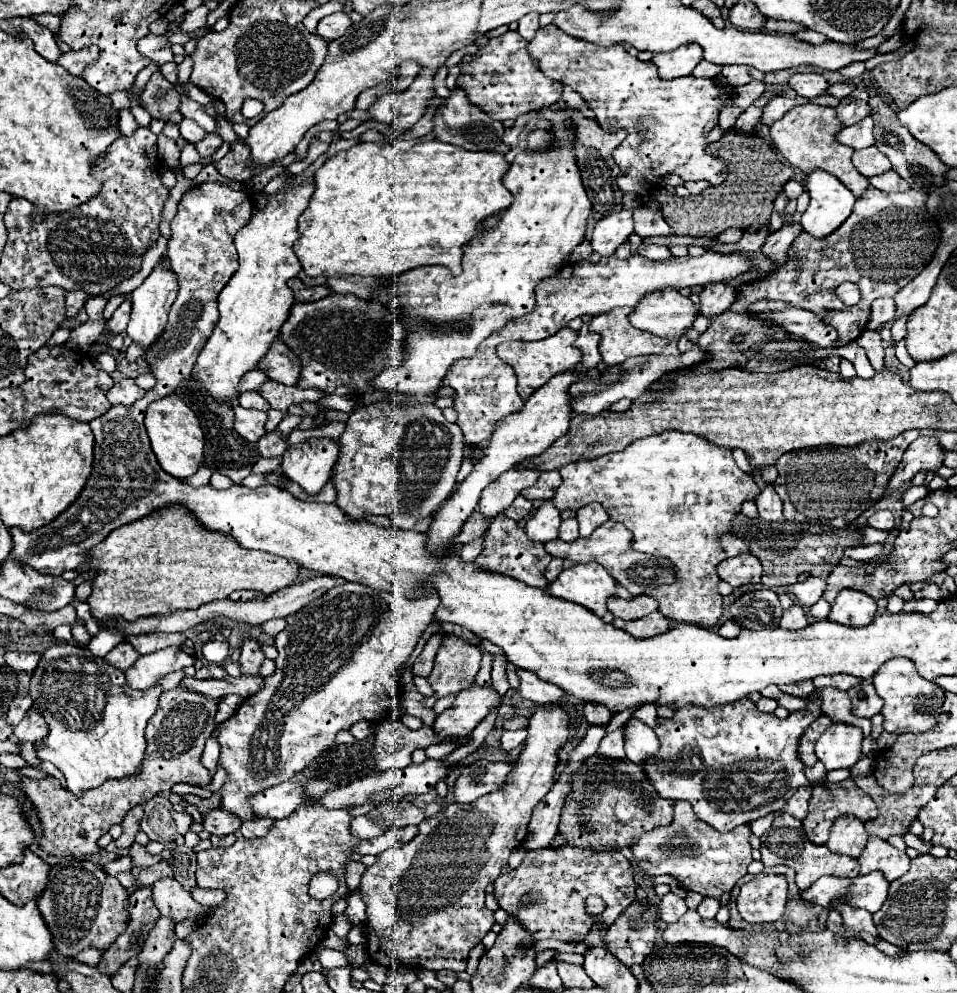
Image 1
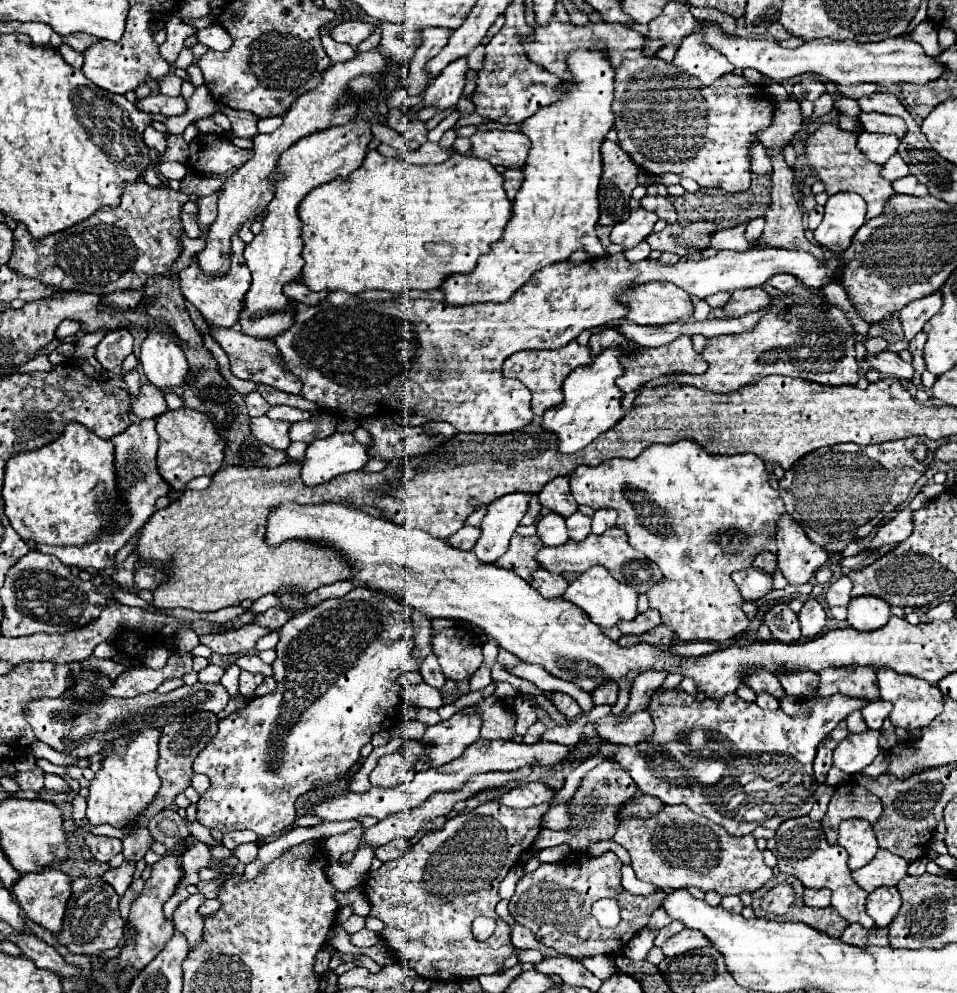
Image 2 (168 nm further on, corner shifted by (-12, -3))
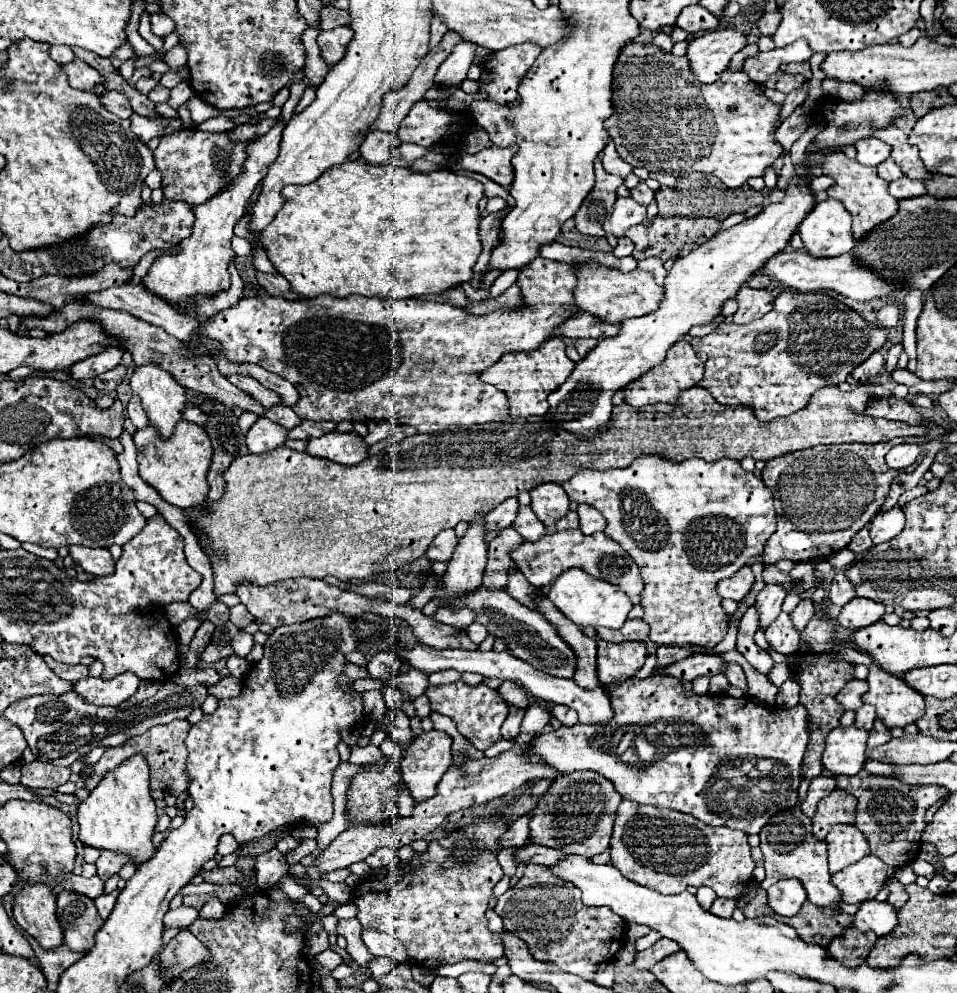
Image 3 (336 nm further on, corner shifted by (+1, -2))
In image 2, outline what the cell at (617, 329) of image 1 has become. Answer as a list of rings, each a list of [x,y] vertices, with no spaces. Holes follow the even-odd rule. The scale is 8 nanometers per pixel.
[[[681,336],[681,338],[677,338],[675,342],[671,342],[669,346],[663,346],[663,348],[639,348],[639,352],[629,354],[627,358],[621,358],[621,362],[625,366],[625,376],[617,378],[617,386],[623,392],[637,392],[647,382],[651,382],[659,376],[665,376],[665,374],[679,374],[679,372],[703,374],[707,370],[707,362],[703,360],[703,356],[699,352],[695,352],[689,336]]]

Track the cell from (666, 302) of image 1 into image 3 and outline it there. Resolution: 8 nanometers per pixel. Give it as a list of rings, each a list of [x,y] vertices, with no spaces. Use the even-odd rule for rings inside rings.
[[[580,263],[578,285],[574,289],[576,305],[582,311],[600,317],[602,321],[620,323],[632,317],[642,317],[646,313],[656,311],[660,307],[662,297],[664,297],[664,289],[654,281],[654,275],[648,271],[634,269],[630,273],[622,273],[596,263]]]

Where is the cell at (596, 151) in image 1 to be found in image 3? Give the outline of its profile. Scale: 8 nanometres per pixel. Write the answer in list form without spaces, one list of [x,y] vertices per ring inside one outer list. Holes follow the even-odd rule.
[[[594,161],[596,169],[596,185],[584,199],[580,211],[576,213],[576,229],[584,235],[606,235],[602,225],[610,219],[616,203],[616,189],[622,185],[622,179],[604,171],[602,161]]]

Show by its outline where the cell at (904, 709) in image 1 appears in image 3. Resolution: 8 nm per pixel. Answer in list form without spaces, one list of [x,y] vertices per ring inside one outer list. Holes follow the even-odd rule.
[[[864,655],[862,663],[868,665],[868,693],[862,697],[864,703],[876,707],[878,719],[890,727],[904,727],[916,723],[924,713],[924,697],[916,689],[908,687],[902,677],[894,677]]]

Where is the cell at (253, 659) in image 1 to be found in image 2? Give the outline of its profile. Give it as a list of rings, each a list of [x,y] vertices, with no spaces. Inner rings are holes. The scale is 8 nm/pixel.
[[[241,672],[241,676],[239,676],[239,694],[243,694],[245,698],[253,698],[253,692],[261,682],[263,682],[261,674]]]

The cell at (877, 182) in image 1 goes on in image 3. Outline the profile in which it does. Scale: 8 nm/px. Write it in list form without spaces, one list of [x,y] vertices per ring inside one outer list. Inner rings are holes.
[[[900,177],[896,181],[890,181],[888,191],[896,199],[908,199],[908,197],[918,197],[918,195],[926,193],[922,181],[914,181],[914,179],[908,179],[908,177]]]

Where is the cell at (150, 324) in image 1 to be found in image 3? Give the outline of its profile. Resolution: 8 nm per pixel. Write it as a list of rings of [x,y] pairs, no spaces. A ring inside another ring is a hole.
[[[146,363],[134,369],[130,389],[142,399],[150,423],[158,427],[162,437],[170,437],[178,419],[182,419],[182,409],[186,409],[184,387],[178,385],[158,363]]]

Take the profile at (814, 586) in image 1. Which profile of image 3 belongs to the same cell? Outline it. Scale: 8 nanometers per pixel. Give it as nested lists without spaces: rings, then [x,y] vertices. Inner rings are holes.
[[[836,573],[832,583],[830,583],[830,591],[828,591],[828,599],[834,605],[846,605],[850,599],[854,597],[854,585],[848,581],[848,577],[844,573]]]

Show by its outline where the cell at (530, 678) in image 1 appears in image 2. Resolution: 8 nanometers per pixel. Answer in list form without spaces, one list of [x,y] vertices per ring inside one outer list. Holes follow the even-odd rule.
[[[553,694],[553,704],[555,704],[555,708],[557,708],[567,720],[577,718],[579,712],[581,712],[579,704],[577,704],[571,696],[567,696],[567,694]]]

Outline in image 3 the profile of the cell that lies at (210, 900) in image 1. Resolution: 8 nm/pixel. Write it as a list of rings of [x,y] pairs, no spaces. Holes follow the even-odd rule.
[[[182,905],[178,909],[170,909],[164,915],[164,925],[166,927],[188,927],[196,917],[198,917],[198,909],[190,905]]]

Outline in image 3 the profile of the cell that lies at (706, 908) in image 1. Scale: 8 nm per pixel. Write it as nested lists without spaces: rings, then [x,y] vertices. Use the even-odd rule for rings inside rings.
[[[720,897],[710,907],[710,911],[714,915],[718,915],[718,917],[732,917],[734,909],[736,909],[736,901],[734,899],[720,899]]]

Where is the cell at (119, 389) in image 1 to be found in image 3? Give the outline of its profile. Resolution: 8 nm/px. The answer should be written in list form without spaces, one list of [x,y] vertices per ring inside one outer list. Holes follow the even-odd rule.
[[[132,395],[132,399],[130,399],[130,401],[128,401],[128,405],[126,405],[126,411],[128,411],[130,421],[132,421],[138,429],[148,425],[148,415],[146,415],[146,411],[144,411],[144,409],[142,409],[142,405],[140,405],[138,395]]]

